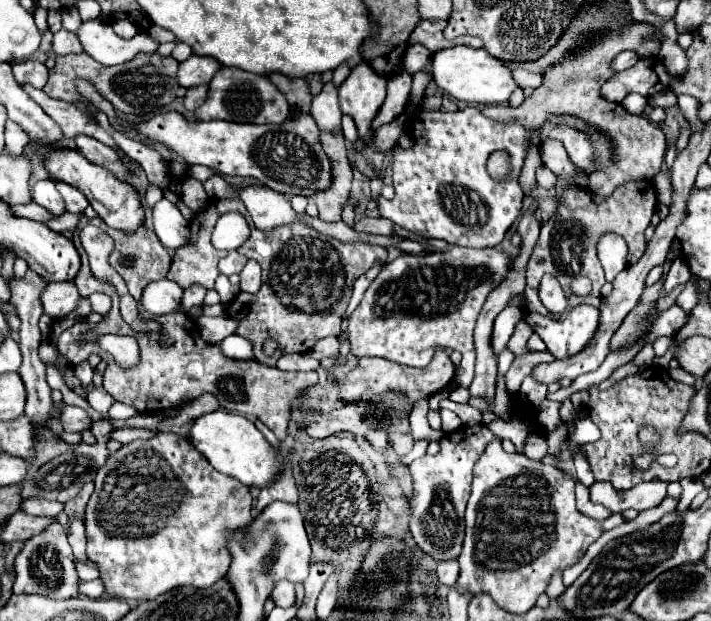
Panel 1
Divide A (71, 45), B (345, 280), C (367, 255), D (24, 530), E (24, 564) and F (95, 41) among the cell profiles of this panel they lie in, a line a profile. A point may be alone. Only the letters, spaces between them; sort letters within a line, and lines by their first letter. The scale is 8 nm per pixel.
A
B C
D
E
F

